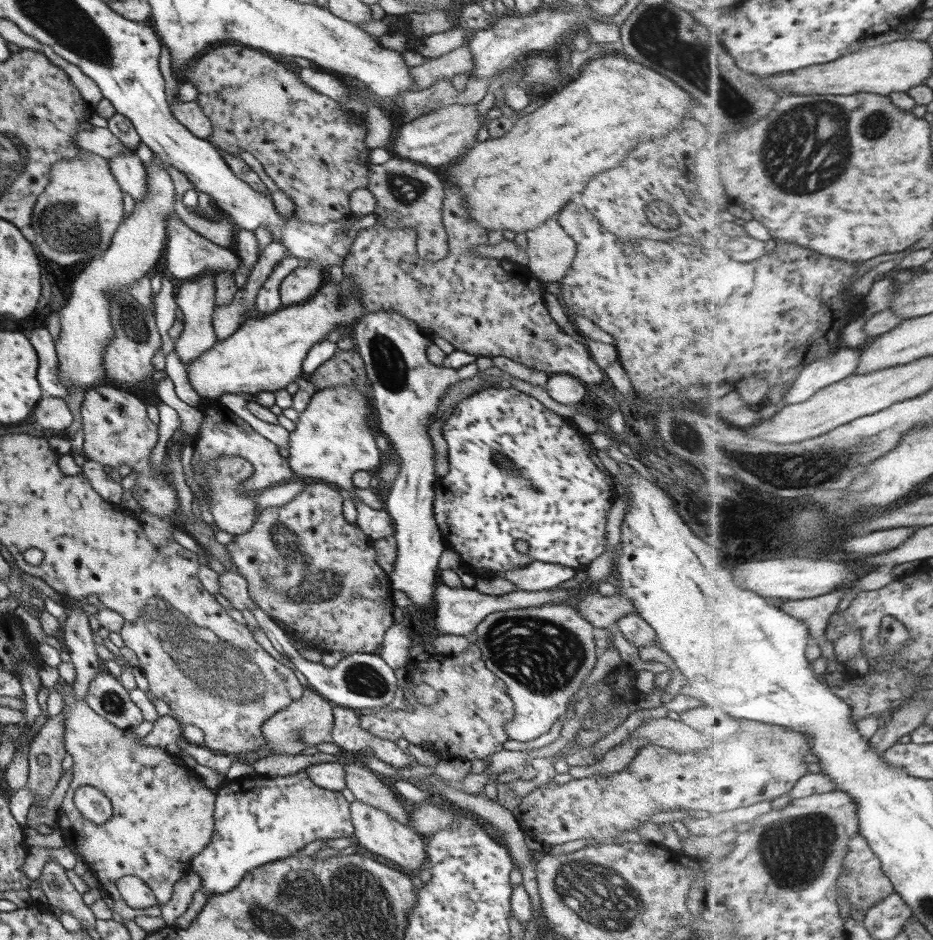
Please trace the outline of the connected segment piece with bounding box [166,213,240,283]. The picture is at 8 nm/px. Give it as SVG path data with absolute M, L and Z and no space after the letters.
M176 213L171 214L167 220L167 237L166 270L178 282L196 281L206 270L217 272L229 270L233 272L240 264L240 259L235 249L227 249L210 242L210 240L204 238L201 234L194 232Z

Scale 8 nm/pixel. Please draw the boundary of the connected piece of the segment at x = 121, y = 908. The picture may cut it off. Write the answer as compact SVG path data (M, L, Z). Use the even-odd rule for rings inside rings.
M60 679L52 690L64 694L65 706L62 713L66 715L65 750L72 756L72 780L61 804L56 827L62 831L66 846L78 851L84 857L87 866L96 873L100 889L108 894L116 911L125 920L136 916L161 916L160 903L172 898L174 885L189 872L191 860L196 858L210 844L214 834L214 807L216 791L209 789L193 769L185 766L180 759L159 746L146 746L131 729L121 729L96 714L83 700L76 700L73 683ZM81 786L93 786L100 789L113 806L112 818L102 825L92 824L86 820L75 807L73 796ZM123 876L137 876L153 892L158 902L156 907L132 908L126 904L118 890L116 881Z

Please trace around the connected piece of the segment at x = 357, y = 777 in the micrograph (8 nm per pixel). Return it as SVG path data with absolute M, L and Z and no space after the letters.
M343 764L348 790L356 797L356 800L365 802L370 806L376 806L386 811L396 822L408 825L409 808L405 808L400 802L399 796L382 783L368 768L362 769L356 764Z

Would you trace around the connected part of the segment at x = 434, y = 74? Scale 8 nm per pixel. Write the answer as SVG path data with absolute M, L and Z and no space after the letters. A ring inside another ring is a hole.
M460 46L439 56L438 58L425 58L424 64L410 68L410 80L414 82L413 88L408 91L424 90L436 84L438 80L452 80L458 74L474 74L473 56L470 46Z

